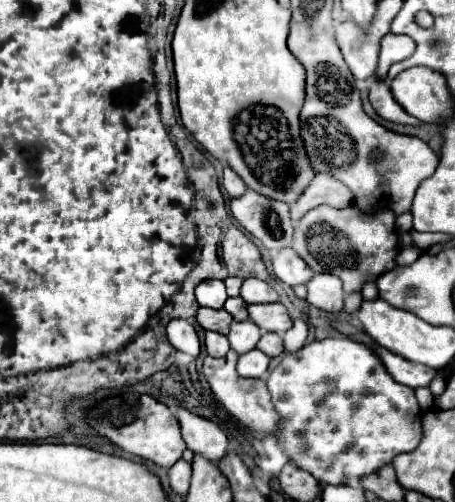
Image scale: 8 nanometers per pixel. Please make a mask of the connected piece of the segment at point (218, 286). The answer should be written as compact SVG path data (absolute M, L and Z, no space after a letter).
M218 279L202 281L202 283L196 287L196 301L200 303L200 307L222 309L226 299L228 299L226 287L224 287L224 283L218 281Z

